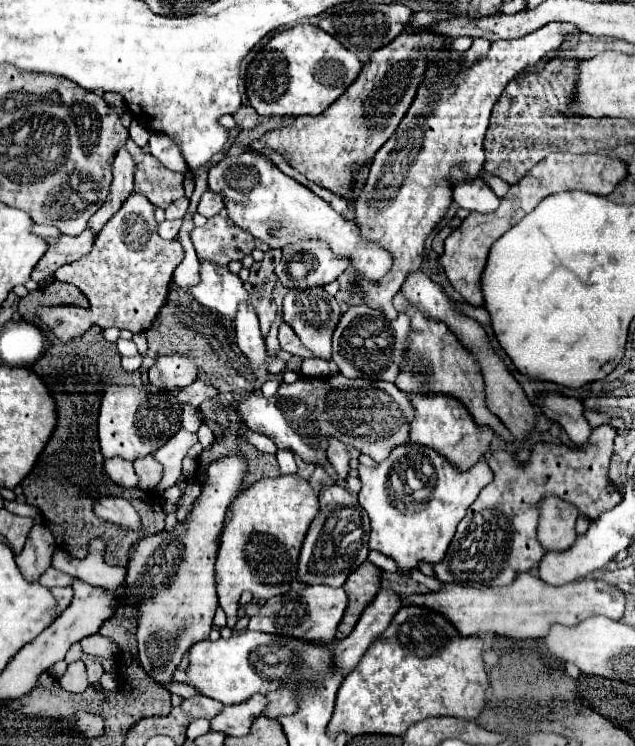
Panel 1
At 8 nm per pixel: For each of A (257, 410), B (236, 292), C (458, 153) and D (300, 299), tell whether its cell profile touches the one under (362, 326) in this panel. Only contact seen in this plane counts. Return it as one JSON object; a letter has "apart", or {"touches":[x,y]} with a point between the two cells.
{"A":{"touches":[366,378]},"B":"apart","C":{"touches":[381,310]},"D":{"touches":[332,336]}}

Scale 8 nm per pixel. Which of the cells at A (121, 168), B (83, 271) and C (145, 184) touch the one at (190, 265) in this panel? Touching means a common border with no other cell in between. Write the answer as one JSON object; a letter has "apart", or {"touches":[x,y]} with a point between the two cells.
{"A":"apart","B":{"touches":[180,262]},"C":"apart"}

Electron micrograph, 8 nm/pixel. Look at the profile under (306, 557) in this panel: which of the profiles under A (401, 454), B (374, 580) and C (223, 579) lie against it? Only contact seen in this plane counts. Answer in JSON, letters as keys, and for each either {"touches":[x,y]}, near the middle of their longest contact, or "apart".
{"A":{"touches":[368,519]},"B":{"touches":[353,571]},"C":{"touches":[304,537]}}

